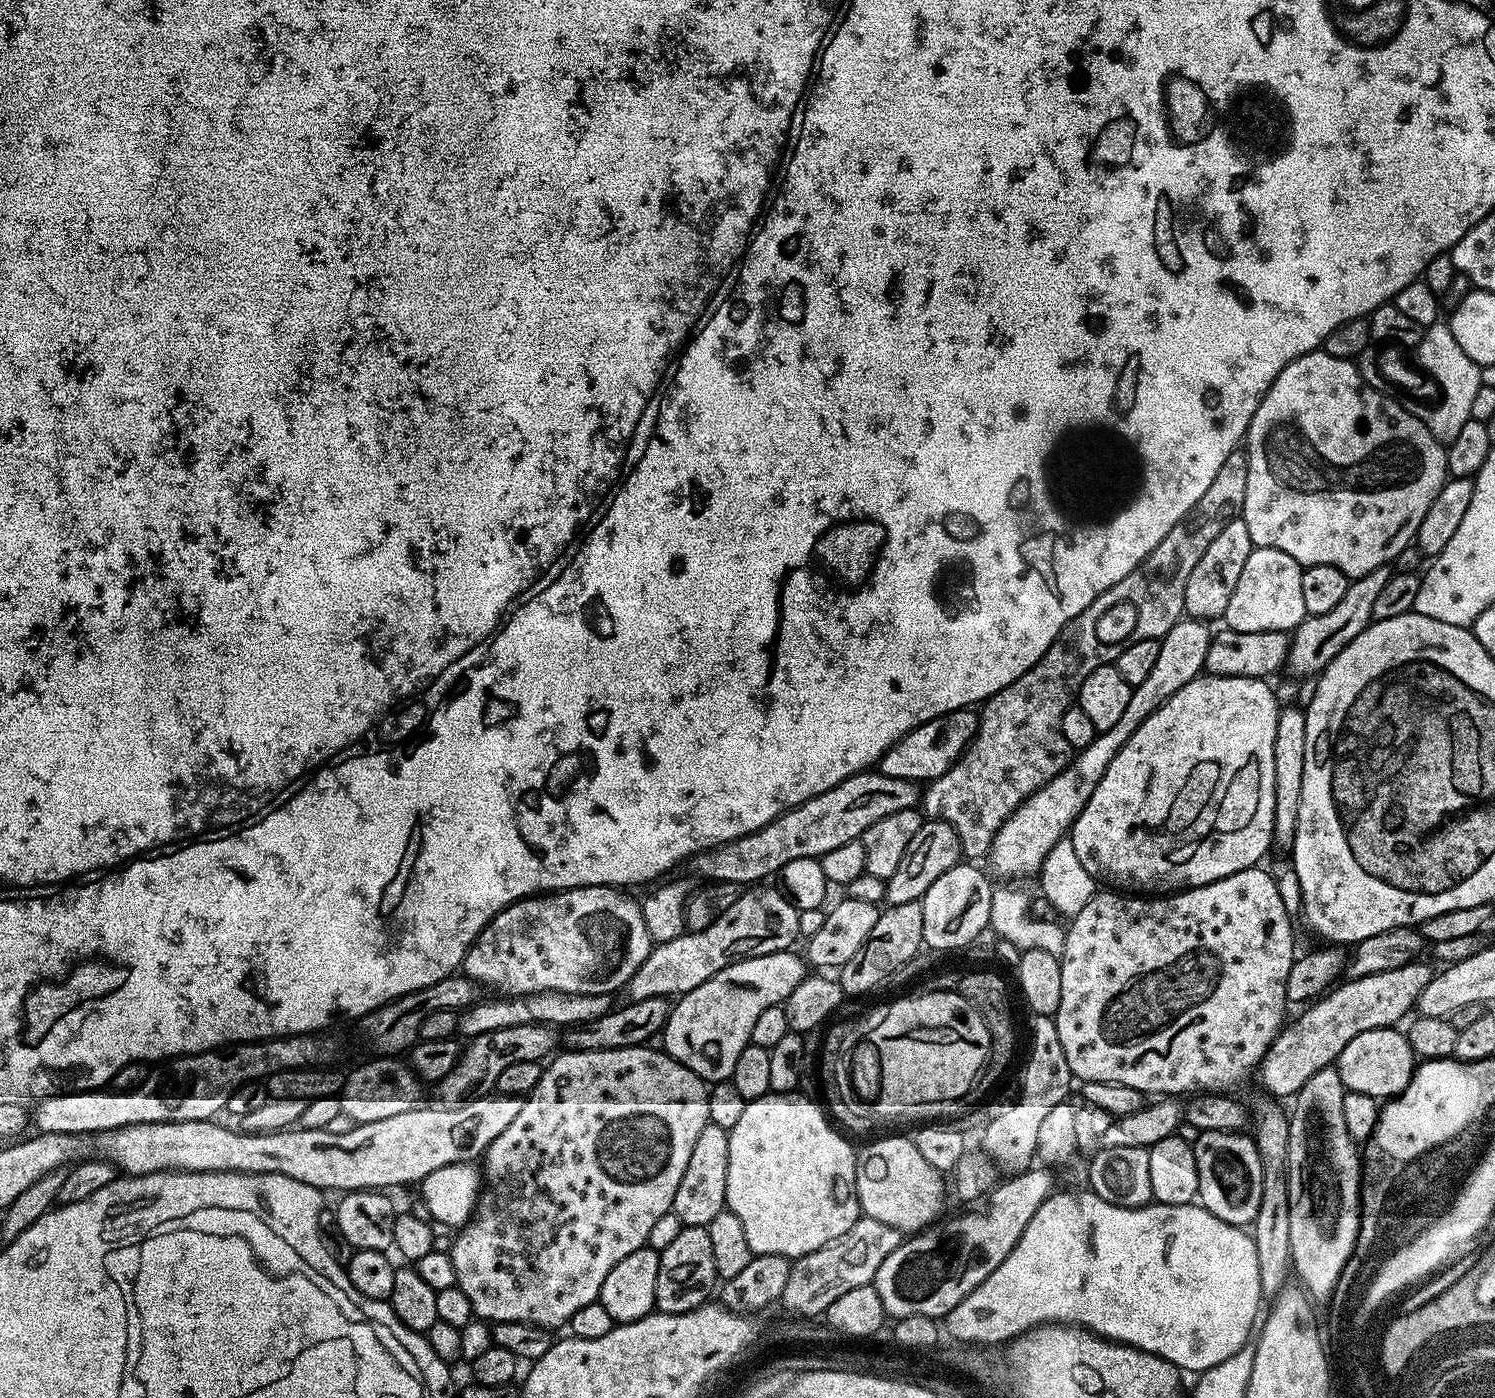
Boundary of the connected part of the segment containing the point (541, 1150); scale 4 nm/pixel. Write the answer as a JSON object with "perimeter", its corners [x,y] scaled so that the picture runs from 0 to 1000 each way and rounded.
{"perimeter":[[[436,749],[375,752],[369,759],[370,761],[364,764],[360,777],[357,777],[357,780],[353,782],[349,794],[346,794],[346,800],[344,800],[344,803],[341,803],[341,805],[338,805],[338,808],[336,808],[336,811],[333,811],[333,814],[330,814],[330,817],[324,821],[322,828],[322,849],[317,861],[316,872],[304,882],[305,888],[301,892],[305,921],[309,923],[309,926],[312,926],[312,928],[314,928],[316,938],[320,943],[333,947],[352,946],[367,951],[377,951],[380,943],[389,937],[389,934],[401,931],[405,911],[408,911],[408,908],[411,908],[416,900],[431,892],[437,874],[440,874],[443,868],[449,866],[451,854],[454,854],[454,845],[456,845],[456,840],[459,840],[459,831],[462,831],[462,825],[464,825],[464,817],[467,817],[467,811],[470,811],[471,806],[474,804],[474,778],[472,773],[454,761],[450,755],[441,749]]]}

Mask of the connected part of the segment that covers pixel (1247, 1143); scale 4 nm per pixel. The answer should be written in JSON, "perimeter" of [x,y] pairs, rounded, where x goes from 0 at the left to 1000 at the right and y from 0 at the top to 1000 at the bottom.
{"perimeter":[[[809,808],[803,810],[799,815],[797,822],[801,834],[801,851],[800,855],[803,863],[807,865],[812,871],[817,871],[817,874],[827,877],[837,876],[841,868],[841,860],[844,860],[844,828],[840,821],[839,815],[837,812],[831,813],[831,809],[818,810]]]}

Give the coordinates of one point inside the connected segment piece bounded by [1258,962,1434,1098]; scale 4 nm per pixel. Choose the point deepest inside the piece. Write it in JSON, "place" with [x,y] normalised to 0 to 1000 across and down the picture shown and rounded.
{"place":[880,743]}

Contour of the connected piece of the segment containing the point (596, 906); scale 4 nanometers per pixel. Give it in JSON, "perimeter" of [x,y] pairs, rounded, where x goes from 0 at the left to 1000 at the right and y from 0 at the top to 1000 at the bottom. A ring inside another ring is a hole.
{"perimeter":[[[398,632],[391,635],[378,635],[373,638],[366,639],[359,639],[351,641],[350,644],[345,644],[341,648],[338,648],[332,656],[327,660],[323,665],[318,669],[317,673],[313,678],[313,682],[310,684],[309,690],[310,697],[318,701],[319,705],[326,707],[332,707],[335,713],[340,712],[354,712],[358,710],[375,710],[376,711],[412,711],[412,709],[417,707],[419,705],[422,698],[425,696],[427,691],[432,688],[432,685],[437,677],[437,674],[435,671],[435,665],[432,665],[432,657],[429,657],[428,650],[429,644],[422,644],[419,641],[419,637],[415,637],[412,634],[405,632]]]}

